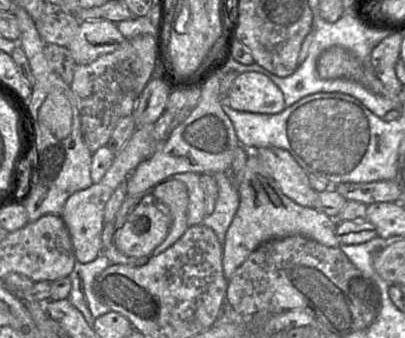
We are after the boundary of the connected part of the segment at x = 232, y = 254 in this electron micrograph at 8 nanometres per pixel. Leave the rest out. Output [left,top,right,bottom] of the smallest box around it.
[223,151,340,281]

